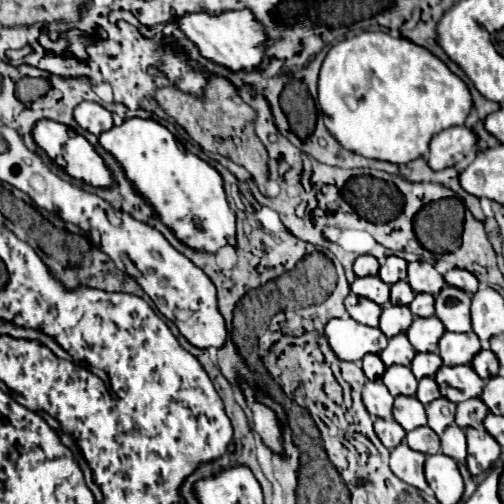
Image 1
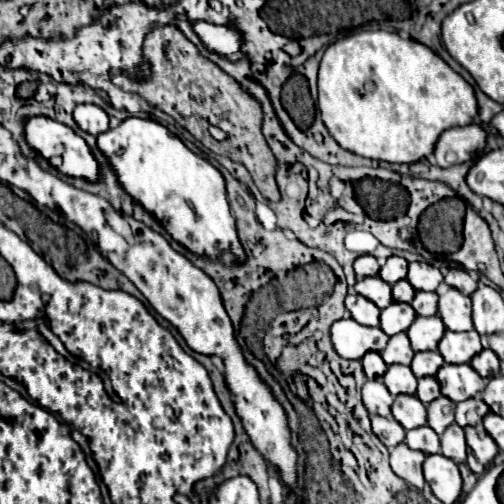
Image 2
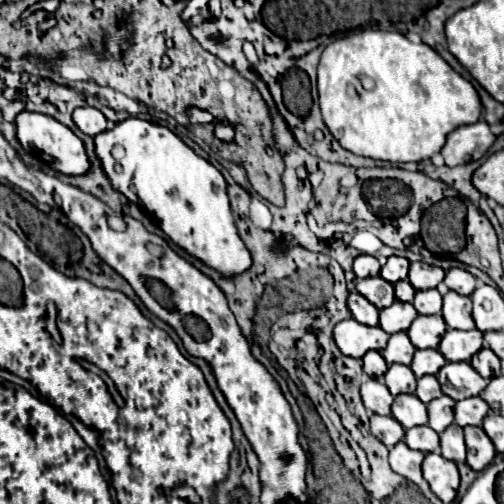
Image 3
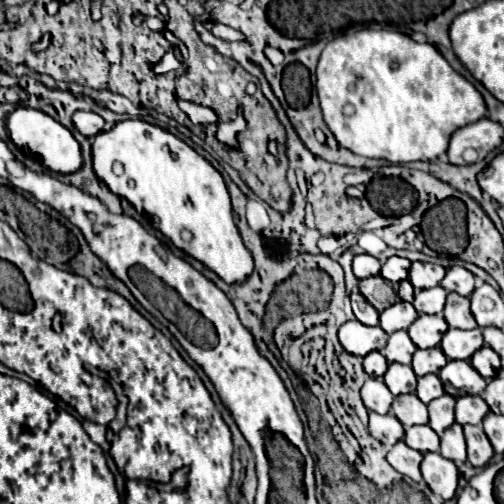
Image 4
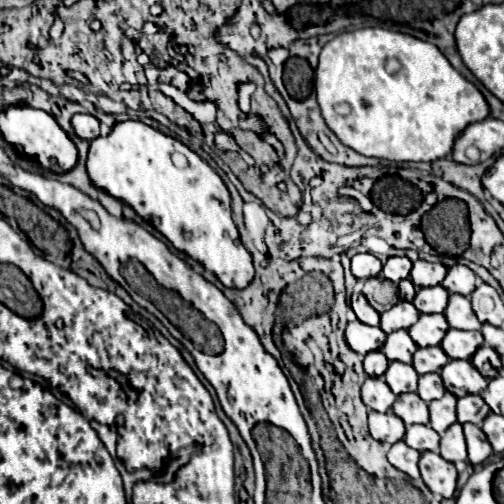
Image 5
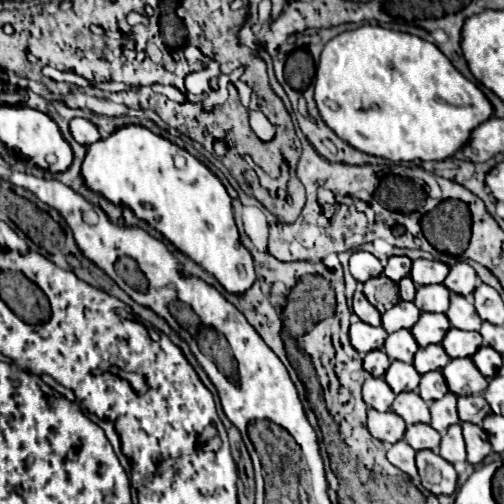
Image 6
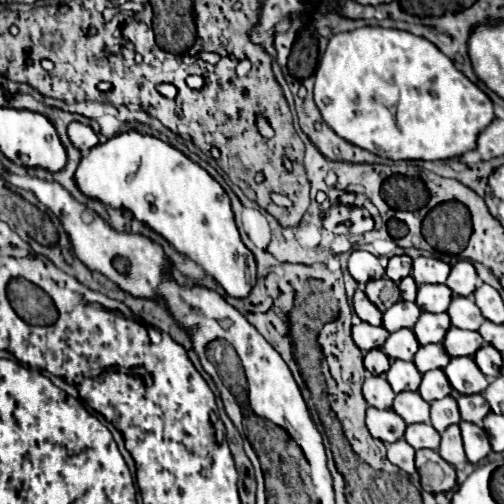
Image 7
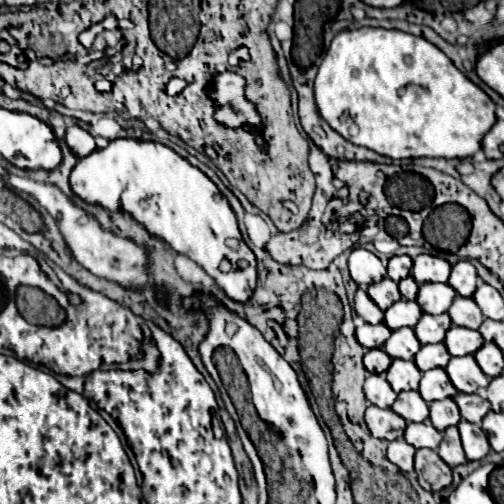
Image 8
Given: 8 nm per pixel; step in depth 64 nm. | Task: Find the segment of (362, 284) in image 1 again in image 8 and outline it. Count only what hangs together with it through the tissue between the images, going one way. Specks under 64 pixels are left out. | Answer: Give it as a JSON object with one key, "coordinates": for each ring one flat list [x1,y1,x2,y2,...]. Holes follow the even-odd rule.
{"coordinates":[[388,276,382,278,380,282,374,282,368,286,368,296,376,302,376,306,380,310,388,310,394,302,398,302,402,296,400,296,400,290,398,290,398,284,394,280,390,280]]}

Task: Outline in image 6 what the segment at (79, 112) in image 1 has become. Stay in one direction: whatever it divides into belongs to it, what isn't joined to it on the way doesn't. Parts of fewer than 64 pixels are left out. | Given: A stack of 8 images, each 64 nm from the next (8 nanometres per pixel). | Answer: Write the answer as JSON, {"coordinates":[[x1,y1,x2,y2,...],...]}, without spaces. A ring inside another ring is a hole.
{"coordinates":[[72,118,70,120,70,132,84,146,90,146,92,142,96,142,100,138,98,126,88,118]]}

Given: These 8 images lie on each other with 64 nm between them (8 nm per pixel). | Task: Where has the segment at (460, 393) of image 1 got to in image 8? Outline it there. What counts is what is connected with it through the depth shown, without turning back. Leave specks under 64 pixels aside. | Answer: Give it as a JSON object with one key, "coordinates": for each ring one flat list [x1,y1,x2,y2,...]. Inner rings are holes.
{"coordinates":[[462,356,462,358,452,358,446,366,446,372,452,380,452,384,456,386,458,392,464,394,472,394,478,392,482,388,488,386,488,376,480,370,480,366,476,364,474,356]]}

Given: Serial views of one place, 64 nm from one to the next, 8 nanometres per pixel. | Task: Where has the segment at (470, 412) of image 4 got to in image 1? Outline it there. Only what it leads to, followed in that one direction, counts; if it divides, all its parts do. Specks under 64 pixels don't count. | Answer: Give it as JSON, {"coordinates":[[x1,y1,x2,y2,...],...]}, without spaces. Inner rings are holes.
{"coordinates":[[470,398,466,402,460,402,458,404,458,410,456,410,456,424,466,430,466,428,478,428,484,420,484,416,488,414,488,408,486,404,480,400,480,398]]}

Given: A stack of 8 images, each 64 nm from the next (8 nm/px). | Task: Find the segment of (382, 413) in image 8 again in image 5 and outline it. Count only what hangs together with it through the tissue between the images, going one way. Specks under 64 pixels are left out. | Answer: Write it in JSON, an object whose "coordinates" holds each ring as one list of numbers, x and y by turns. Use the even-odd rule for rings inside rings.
{"coordinates":[[392,410,380,414,380,412,368,412,368,428,372,438,380,440,382,444,394,444,402,440,404,436,404,424,396,420,396,414]]}

